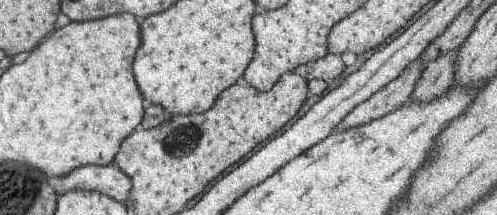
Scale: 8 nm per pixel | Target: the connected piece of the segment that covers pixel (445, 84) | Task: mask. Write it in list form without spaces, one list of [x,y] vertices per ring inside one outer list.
[[[451,50],[430,61],[420,73],[411,91],[411,102],[429,103],[445,95],[454,81],[454,59],[457,51]]]

